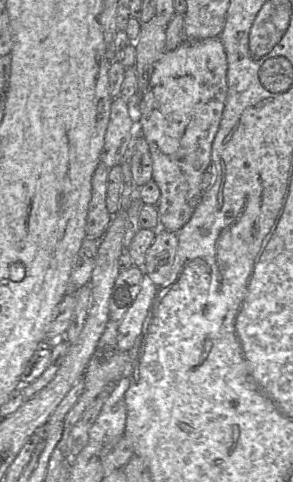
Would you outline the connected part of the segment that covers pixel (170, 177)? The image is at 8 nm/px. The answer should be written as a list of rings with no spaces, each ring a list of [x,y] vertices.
[[[218,37],[207,38],[199,42],[183,42],[176,49],[166,51],[155,63],[147,91],[139,102],[137,117],[135,117],[136,128],[145,138],[152,159],[152,179],[160,189],[160,197],[157,203],[159,226],[167,231],[177,233],[191,218],[195,208],[203,195],[201,189],[202,175],[211,163],[212,143],[218,131],[222,112],[225,106],[227,96],[227,57],[224,46]]]

